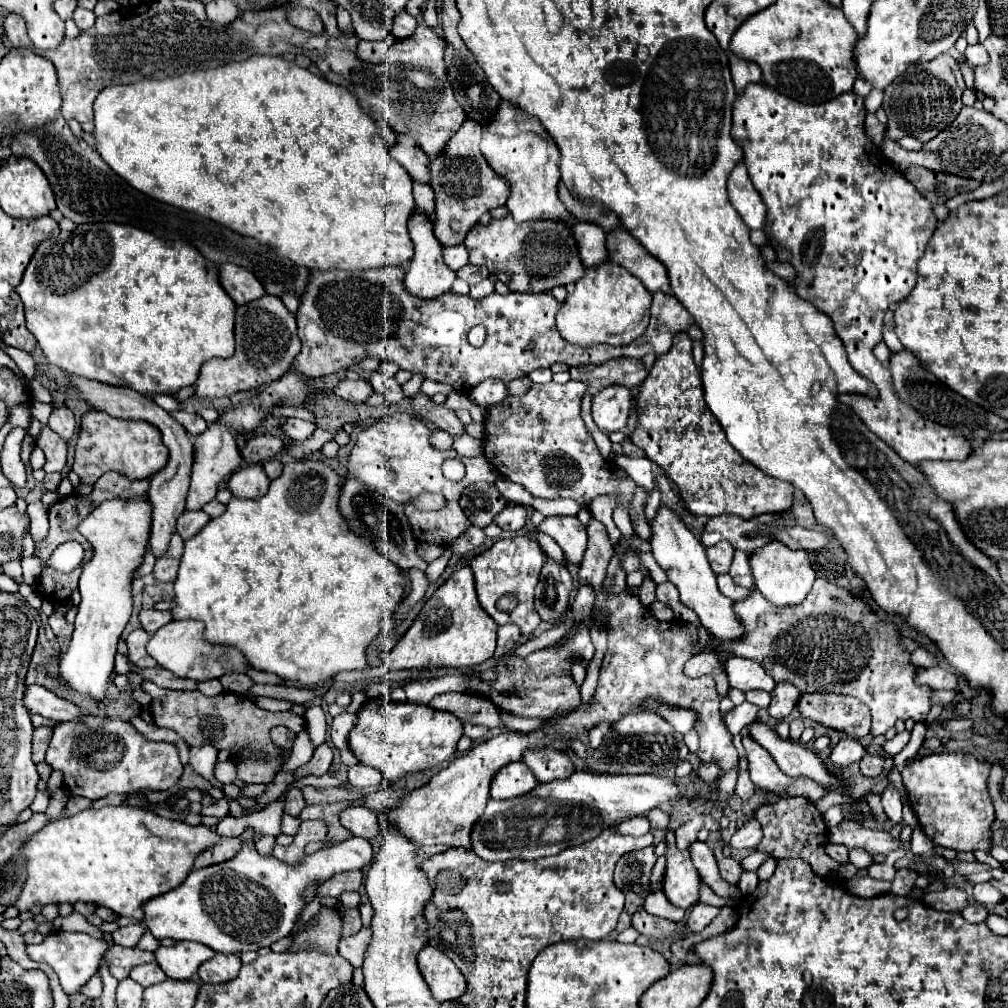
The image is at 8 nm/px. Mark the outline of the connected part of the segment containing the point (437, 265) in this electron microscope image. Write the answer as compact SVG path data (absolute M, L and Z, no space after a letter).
M415 210L407 222L407 230L409 230L411 240L415 242L415 256L405 274L405 288L413 296L427 296L427 298L435 298L435 296L441 296L443 292L449 292L455 280L455 272L443 262L443 256L441 256L443 246L433 236L433 220L427 214Z

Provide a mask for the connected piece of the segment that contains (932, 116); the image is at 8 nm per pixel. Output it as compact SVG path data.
M941 54L925 64L915 64L907 68L903 76L897 76L887 88L883 98L883 108L887 112L887 140L899 140L903 136L913 136L921 142L929 142L943 128L947 128L959 114L963 102L961 94L965 90L963 76L959 72L957 60L949 54Z

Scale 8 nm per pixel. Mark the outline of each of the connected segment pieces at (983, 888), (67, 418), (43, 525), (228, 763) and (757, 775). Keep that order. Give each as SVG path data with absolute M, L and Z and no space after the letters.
M983 882L983 884L975 884L973 888L973 898L983 904L983 906L993 906L993 904L999 904L1001 902L1001 892L997 888L993 888L989 882Z
M55 406L53 414L49 418L49 428L71 444L73 436L75 436L75 416L73 416L73 412L67 406Z
M33 502L27 506L27 512L31 516L31 538L35 544L39 544L41 540L45 540L47 532L49 532L49 518L47 518L47 512L43 508L41 502Z
M225 760L225 762L217 762L215 764L215 778L223 784L229 784L231 780L235 780L237 772L235 772L235 762L233 760Z
M749 735L742 737L742 744L746 752L750 779L757 788L777 794L777 796L781 796L781 794L787 794L791 798L805 796L811 802L821 800L827 792L833 790L807 776L795 776L795 778L787 776L785 772L779 770L779 766L771 758L771 754Z

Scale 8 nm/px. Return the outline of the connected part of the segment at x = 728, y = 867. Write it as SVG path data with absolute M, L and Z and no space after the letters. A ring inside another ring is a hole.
M717 844L713 850L715 850L715 856L717 856L717 864L719 864L719 870L721 870L721 876L723 876L723 880L727 880L729 884L735 884L735 886L737 886L737 882L739 882L739 876L743 874L743 868L741 868L741 864L739 864L737 860L733 860L733 858L727 858L727 856L723 856L721 844Z

